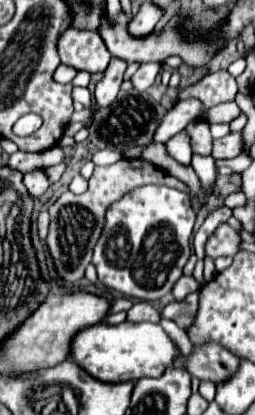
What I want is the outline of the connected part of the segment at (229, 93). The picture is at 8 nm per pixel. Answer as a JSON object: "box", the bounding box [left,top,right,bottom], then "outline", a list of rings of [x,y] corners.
{"box":[180,71,238,111],"outline":[[[216,71],[200,79],[196,85],[190,85],[186,91],[182,91],[180,99],[196,97],[204,103],[204,111],[206,111],[208,107],[234,101],[236,93],[238,93],[236,79],[228,71]]]}

